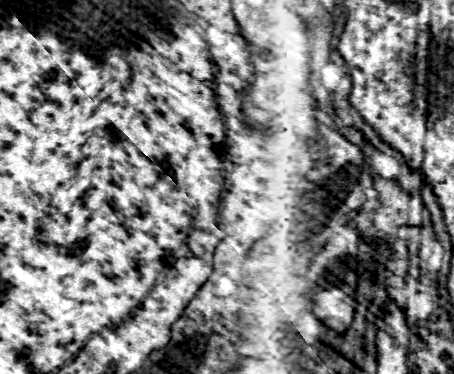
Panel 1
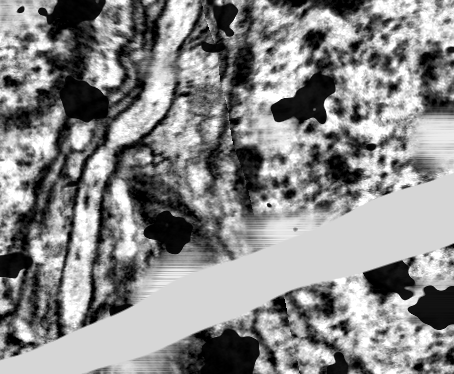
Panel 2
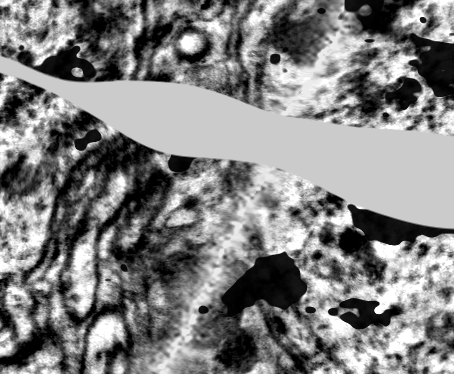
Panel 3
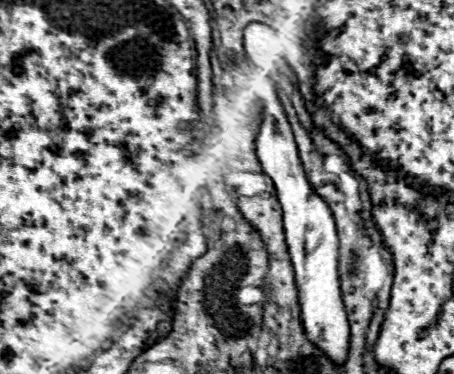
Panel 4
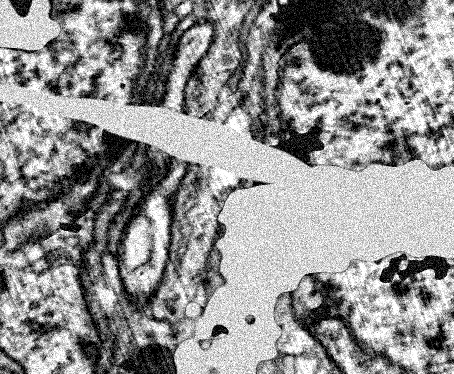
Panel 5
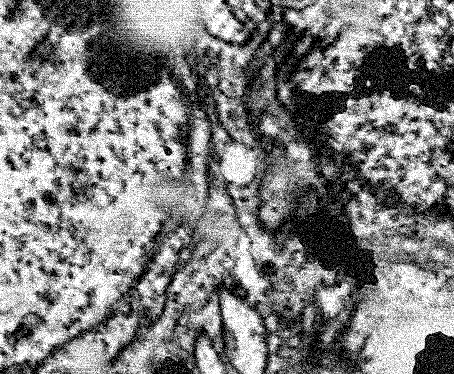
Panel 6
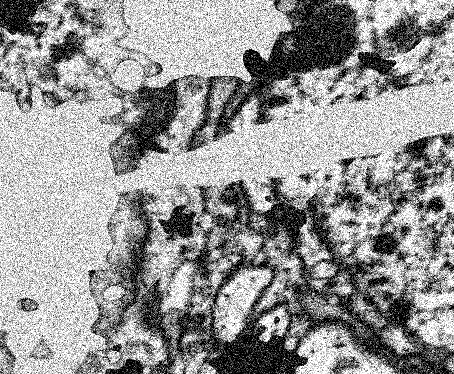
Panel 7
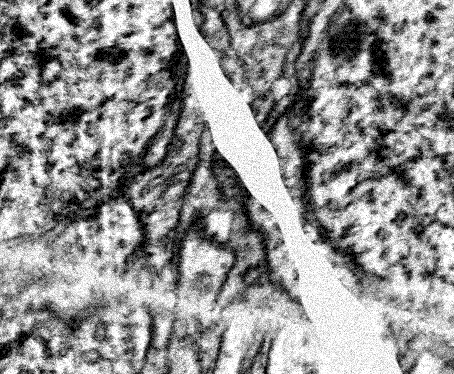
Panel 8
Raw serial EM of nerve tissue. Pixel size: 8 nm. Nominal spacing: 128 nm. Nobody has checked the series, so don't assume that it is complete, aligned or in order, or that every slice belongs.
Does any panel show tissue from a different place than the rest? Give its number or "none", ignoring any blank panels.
none

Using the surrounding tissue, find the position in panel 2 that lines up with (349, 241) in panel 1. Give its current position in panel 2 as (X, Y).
(109, 215)

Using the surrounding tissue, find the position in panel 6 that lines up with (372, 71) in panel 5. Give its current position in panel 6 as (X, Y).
(98, 95)

